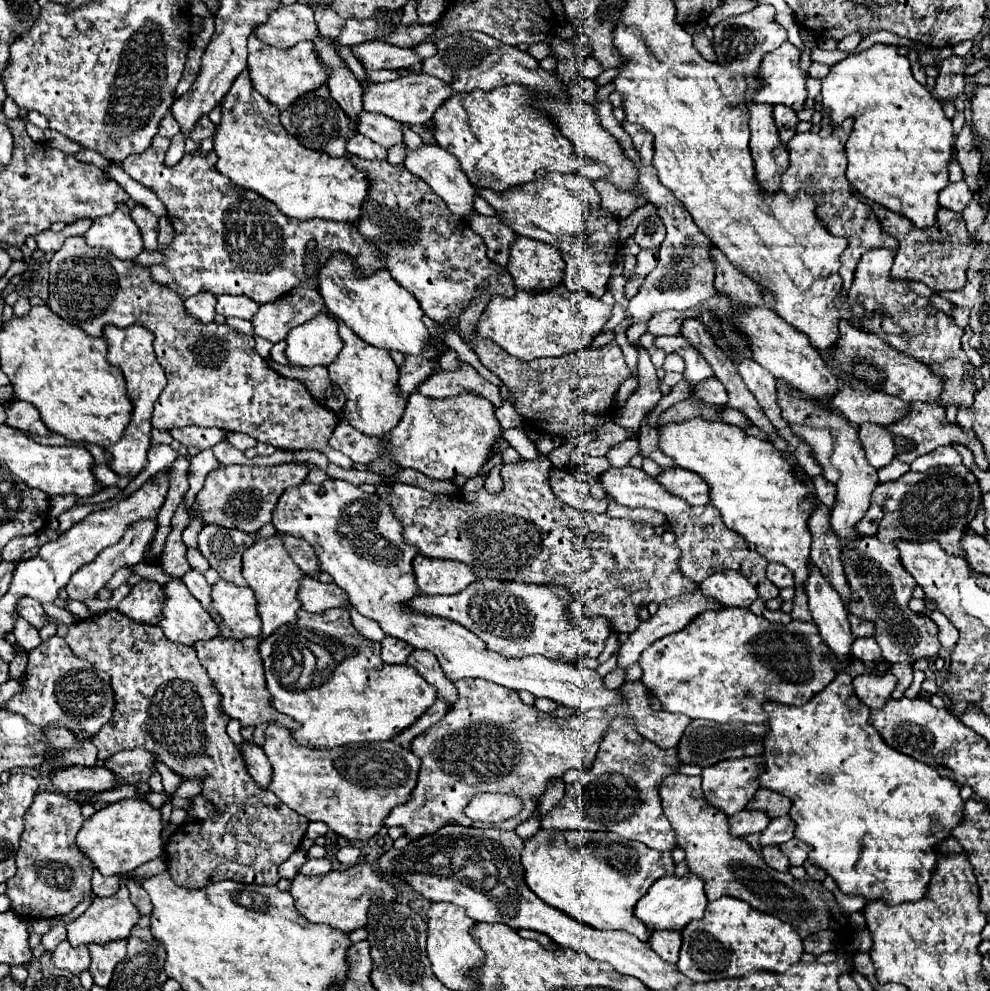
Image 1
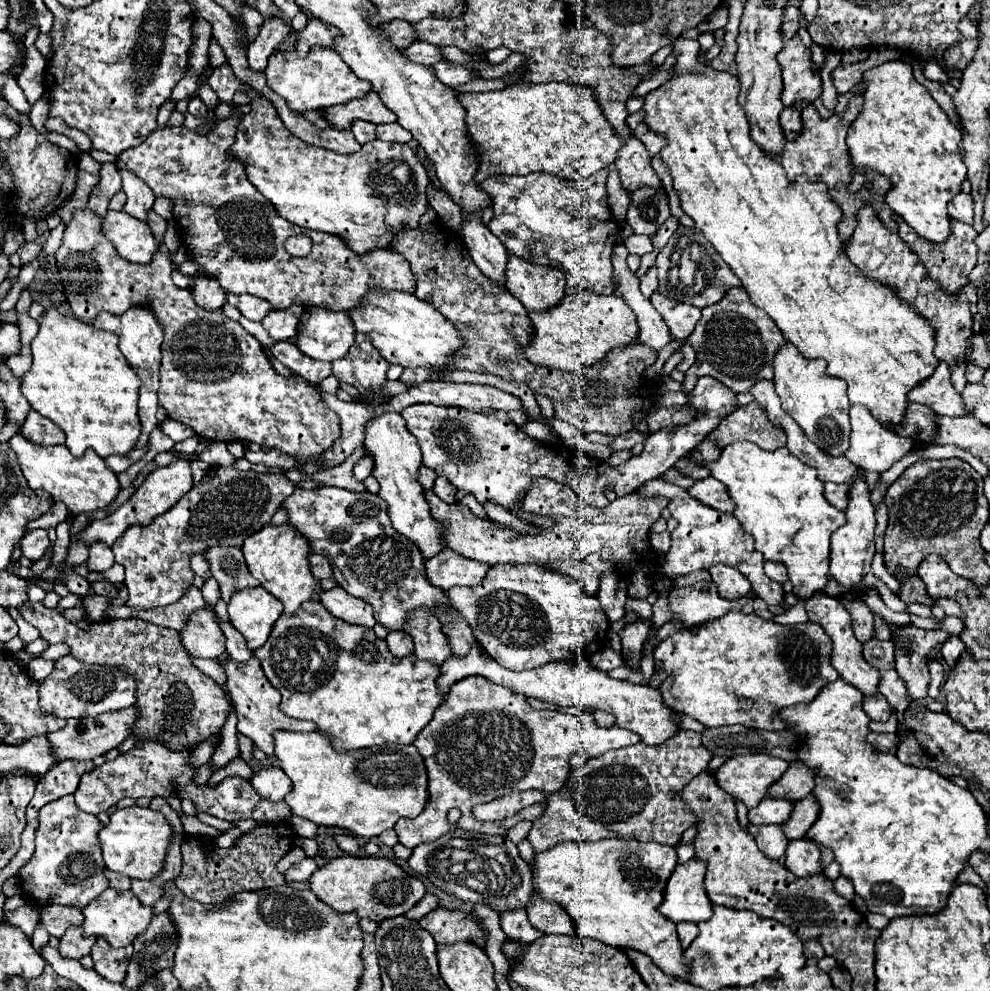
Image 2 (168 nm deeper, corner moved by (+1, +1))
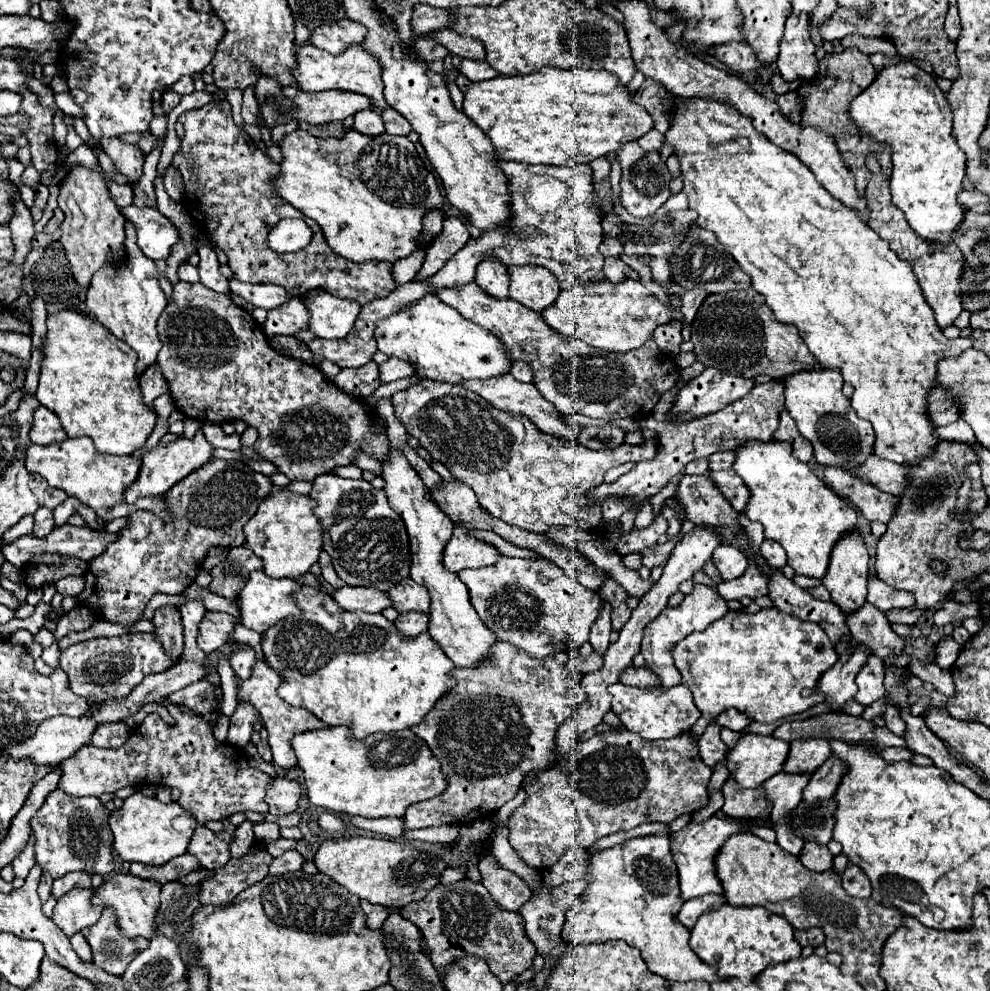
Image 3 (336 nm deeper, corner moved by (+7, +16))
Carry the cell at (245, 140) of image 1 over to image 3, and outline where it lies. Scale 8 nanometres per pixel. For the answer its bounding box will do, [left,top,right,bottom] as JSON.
[275,130,443,262]

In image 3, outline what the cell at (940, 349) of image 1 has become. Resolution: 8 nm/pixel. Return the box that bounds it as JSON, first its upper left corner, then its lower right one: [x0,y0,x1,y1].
[865,184,963,328]

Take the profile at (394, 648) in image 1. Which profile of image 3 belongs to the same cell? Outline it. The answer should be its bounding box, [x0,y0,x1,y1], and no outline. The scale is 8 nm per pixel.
[395,612,429,636]

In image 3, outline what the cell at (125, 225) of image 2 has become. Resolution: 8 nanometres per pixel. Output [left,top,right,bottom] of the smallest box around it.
[121,204,179,260]

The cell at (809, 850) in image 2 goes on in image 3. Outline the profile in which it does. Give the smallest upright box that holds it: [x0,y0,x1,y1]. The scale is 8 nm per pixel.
[799,842,833,872]

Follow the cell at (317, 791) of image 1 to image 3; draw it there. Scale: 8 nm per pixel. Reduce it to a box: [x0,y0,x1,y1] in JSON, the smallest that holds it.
[291,726,447,818]

